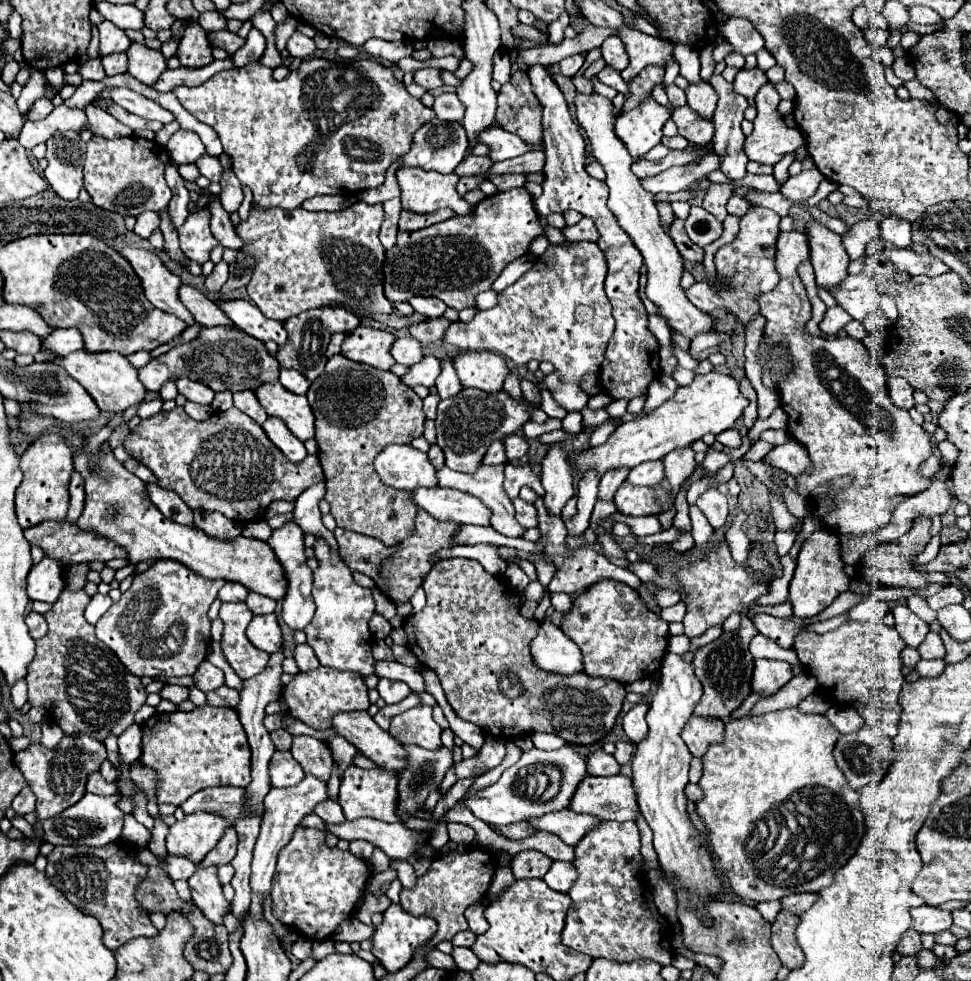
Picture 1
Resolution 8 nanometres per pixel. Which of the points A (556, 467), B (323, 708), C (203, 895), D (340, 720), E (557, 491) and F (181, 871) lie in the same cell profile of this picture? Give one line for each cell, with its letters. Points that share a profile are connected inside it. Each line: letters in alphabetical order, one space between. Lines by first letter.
A E
B
C
D
F

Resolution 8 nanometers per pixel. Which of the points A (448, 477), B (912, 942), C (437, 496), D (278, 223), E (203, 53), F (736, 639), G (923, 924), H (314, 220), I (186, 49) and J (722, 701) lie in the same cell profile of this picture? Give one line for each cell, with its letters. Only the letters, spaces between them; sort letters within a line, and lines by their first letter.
A
B
C
D H
E I
F J
G

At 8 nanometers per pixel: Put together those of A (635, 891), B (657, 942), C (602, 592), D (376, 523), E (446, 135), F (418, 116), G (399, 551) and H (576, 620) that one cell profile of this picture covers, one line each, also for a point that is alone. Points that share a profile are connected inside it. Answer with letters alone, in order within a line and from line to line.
A B
C H
D
E
F
G

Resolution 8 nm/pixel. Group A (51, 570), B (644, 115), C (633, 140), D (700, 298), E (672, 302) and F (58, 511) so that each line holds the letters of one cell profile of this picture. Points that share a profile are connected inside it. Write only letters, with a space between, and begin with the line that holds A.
A
B C
D
E
F

